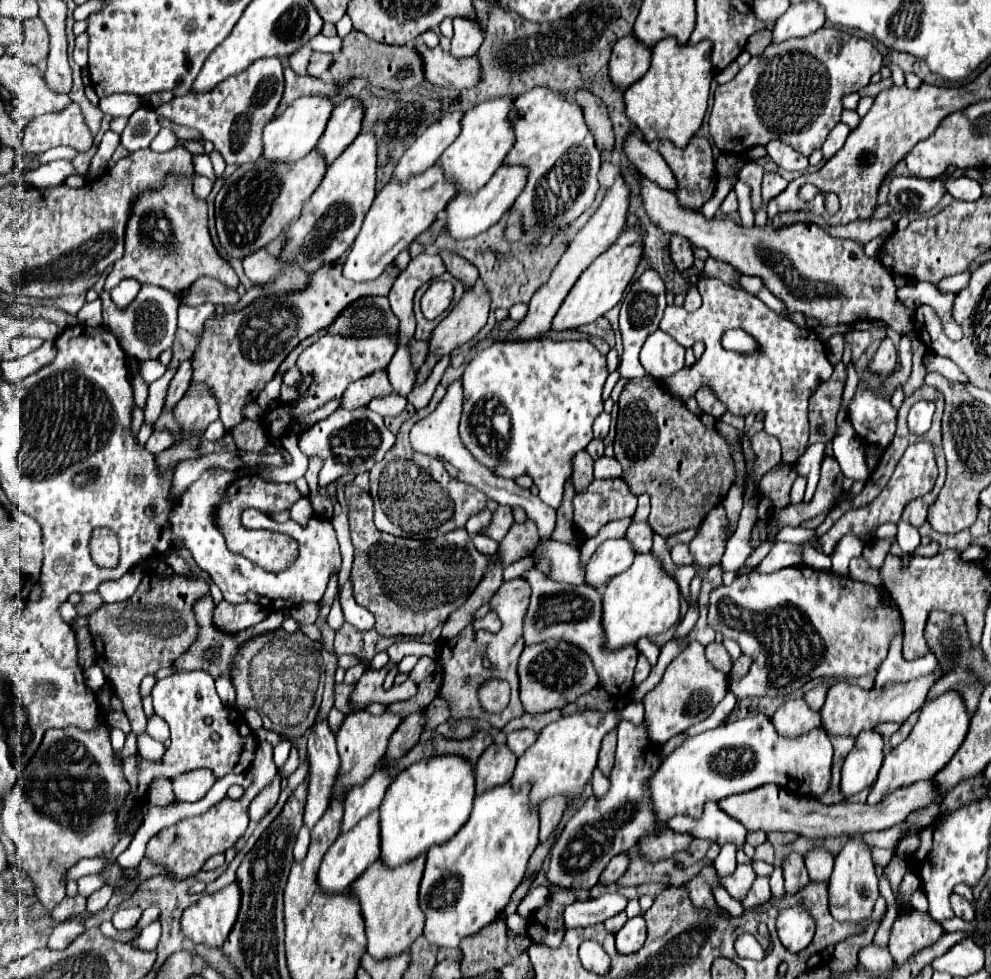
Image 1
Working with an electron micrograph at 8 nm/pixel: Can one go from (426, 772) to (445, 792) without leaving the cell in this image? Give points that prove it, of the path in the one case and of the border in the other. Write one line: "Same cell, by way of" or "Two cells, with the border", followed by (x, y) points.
Same cell, by way of (436, 781)

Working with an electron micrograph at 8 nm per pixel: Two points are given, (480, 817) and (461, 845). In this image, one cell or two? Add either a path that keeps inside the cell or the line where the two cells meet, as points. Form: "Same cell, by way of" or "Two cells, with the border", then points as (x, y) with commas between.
Same cell, by way of (470, 828)

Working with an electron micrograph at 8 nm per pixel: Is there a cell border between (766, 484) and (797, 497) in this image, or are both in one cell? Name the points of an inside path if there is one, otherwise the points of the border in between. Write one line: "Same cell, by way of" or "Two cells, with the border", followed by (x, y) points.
Two cells, with the border (790, 504), (790, 491), (794, 481), (797, 479), (798, 476)

